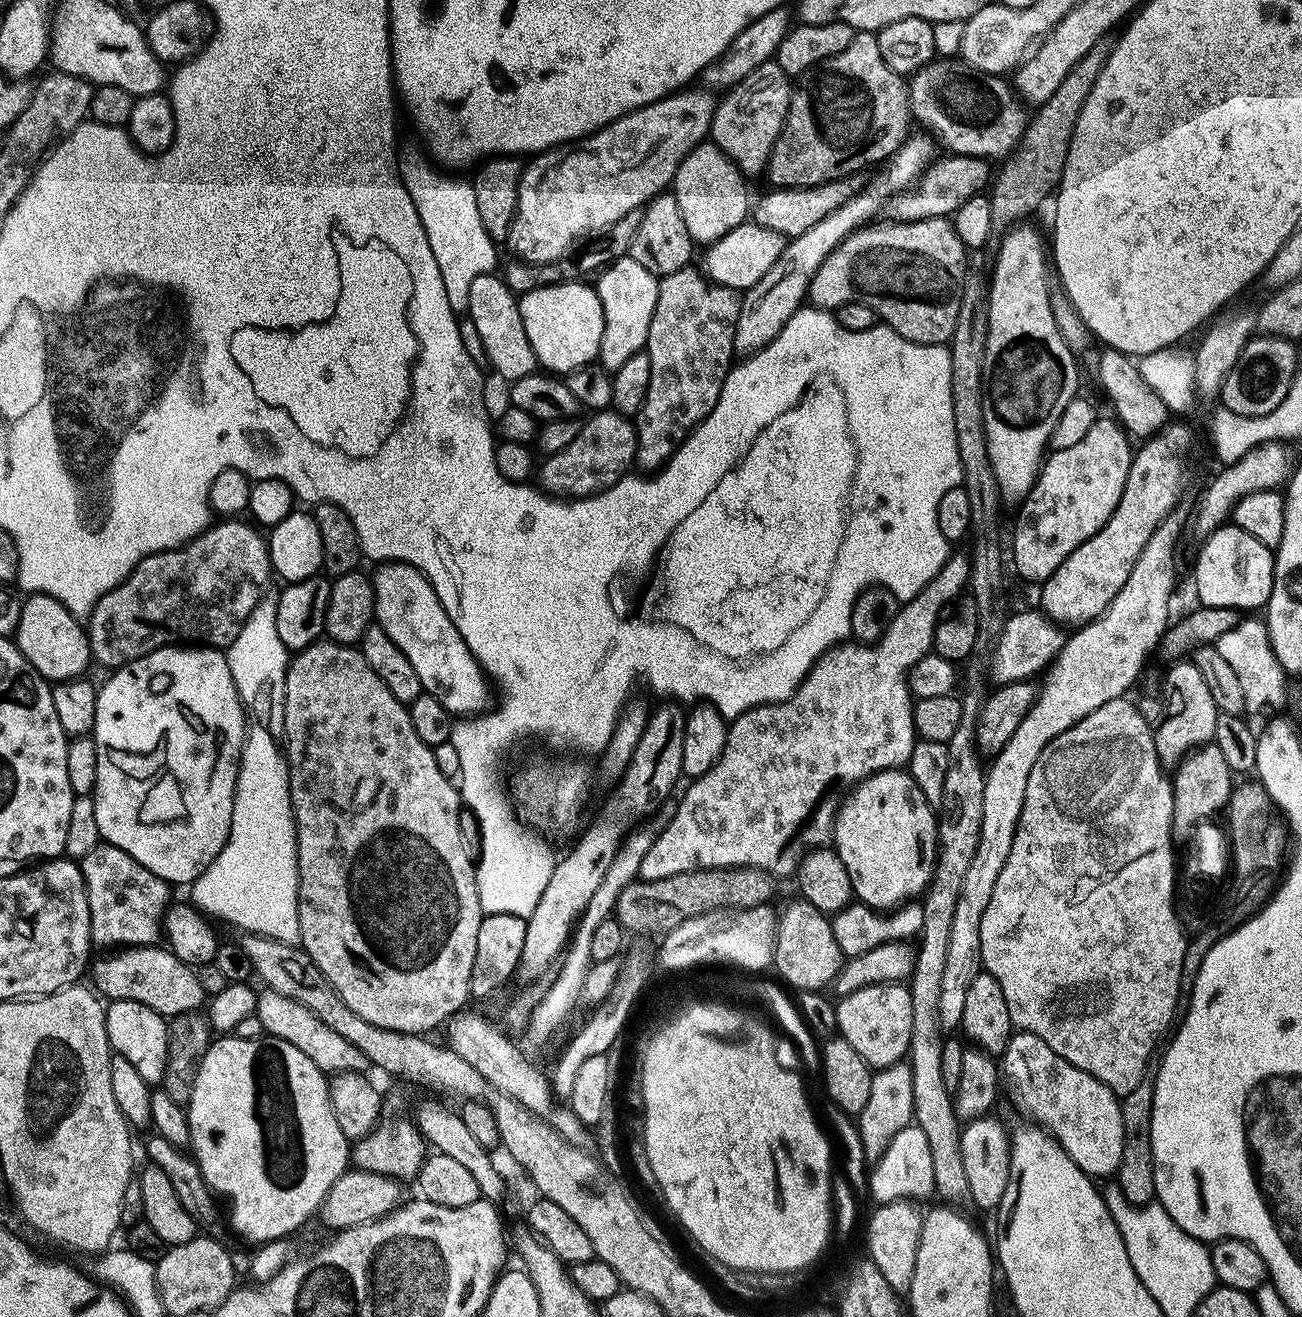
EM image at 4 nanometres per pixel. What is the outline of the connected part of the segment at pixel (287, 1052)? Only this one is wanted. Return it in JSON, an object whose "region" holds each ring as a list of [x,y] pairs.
{"region":[[[224,1034],[213,1039],[208,1047],[206,1058],[202,1058],[202,1066],[198,1070],[198,1078],[194,1082],[194,1090],[190,1102],[186,1105],[188,1125],[190,1126],[190,1152],[197,1166],[202,1170],[204,1180],[213,1193],[225,1196],[232,1203],[232,1228],[244,1240],[249,1240],[252,1246],[267,1244],[269,1240],[282,1240],[291,1237],[291,1232],[296,1232],[308,1219],[315,1217],[320,1211],[320,1204],[326,1198],[330,1186],[338,1182],[342,1173],[350,1168],[350,1141],[342,1134],[338,1127],[338,1118],[334,1118],[334,1110],[330,1106],[328,1093],[328,1080],[325,1073],[320,1071],[298,1046],[290,1046],[277,1036],[267,1034],[257,1040],[238,1038],[234,1034]]]}

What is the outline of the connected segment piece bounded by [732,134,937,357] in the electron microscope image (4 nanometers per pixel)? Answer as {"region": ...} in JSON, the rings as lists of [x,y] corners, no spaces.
{"region":[[[909,135],[904,145],[892,155],[891,160],[883,165],[884,173],[873,184],[871,181],[864,191],[850,198],[846,206],[838,206],[834,214],[826,214],[822,222],[814,222],[814,226],[810,226],[806,234],[791,237],[785,243],[778,262],[774,262],[774,266],[770,266],[770,270],[762,274],[762,278],[753,288],[743,293],[738,322],[732,339],[732,347],[741,357],[763,353],[768,344],[778,338],[782,326],[790,322],[792,315],[799,308],[805,307],[808,300],[808,287],[814,274],[818,274],[818,266],[822,266],[822,262],[826,262],[828,255],[852,232],[863,227],[865,222],[871,221],[875,217],[872,215],[879,208],[881,211],[893,196],[911,188],[924,175],[928,165],[937,155],[937,145],[931,135],[920,135],[924,136]]]}

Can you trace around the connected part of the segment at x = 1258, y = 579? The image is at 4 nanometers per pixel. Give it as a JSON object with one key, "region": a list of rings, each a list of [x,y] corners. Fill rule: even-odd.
{"region":[[[1235,526],[1214,530],[1214,534],[1210,534],[1199,548],[1200,553],[1196,556],[1196,596],[1201,605],[1239,610],[1263,609],[1267,605],[1276,565],[1273,549]]]}

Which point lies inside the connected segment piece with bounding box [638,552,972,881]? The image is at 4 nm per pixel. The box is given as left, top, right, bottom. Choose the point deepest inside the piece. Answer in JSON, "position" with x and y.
{"position":[772,796]}

